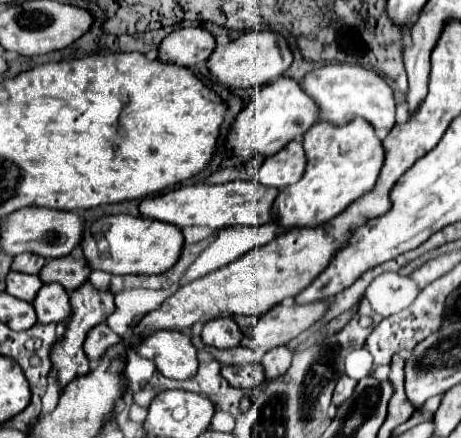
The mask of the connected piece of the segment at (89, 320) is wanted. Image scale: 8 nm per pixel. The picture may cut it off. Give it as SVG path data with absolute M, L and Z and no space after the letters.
M85 282L83 286L79 286L75 292L71 292L69 296L69 302L71 302L71 316L69 316L69 324L65 328L65 334L53 344L49 356L51 356L51 370L55 372L55 378L59 382L61 388L65 388L73 378L77 376L85 376L91 372L91 366L89 366L89 360L83 352L83 342L85 342L85 336L87 332L103 322L113 310L115 310L115 302L113 302L113 294L109 290L97 290L93 288L89 282Z

